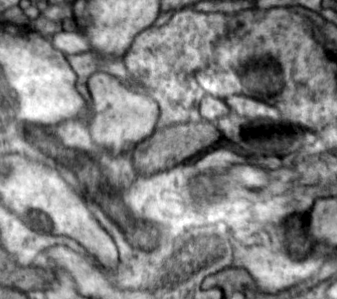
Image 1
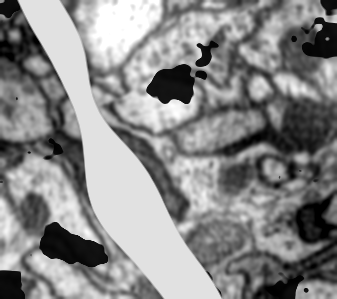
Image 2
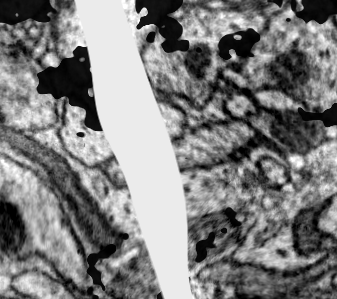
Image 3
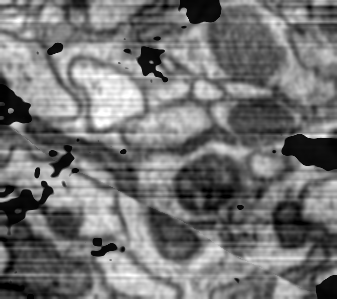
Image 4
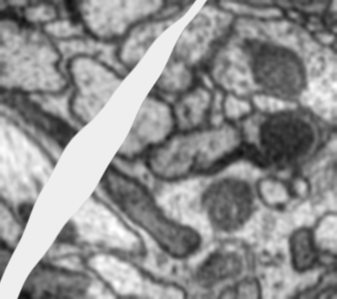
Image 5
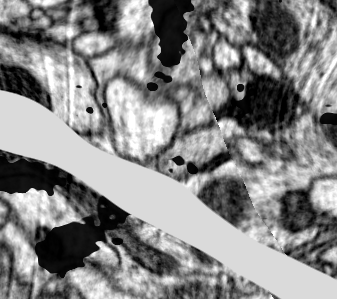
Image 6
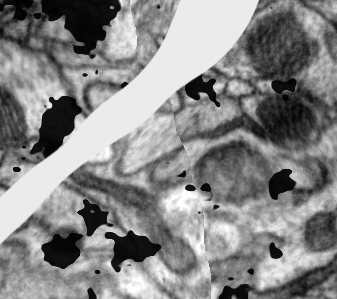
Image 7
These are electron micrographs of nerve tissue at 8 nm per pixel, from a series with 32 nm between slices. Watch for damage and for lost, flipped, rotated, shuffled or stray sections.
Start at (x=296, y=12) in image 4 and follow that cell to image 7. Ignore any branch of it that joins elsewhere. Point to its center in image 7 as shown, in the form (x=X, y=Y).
(x=335, y=9)

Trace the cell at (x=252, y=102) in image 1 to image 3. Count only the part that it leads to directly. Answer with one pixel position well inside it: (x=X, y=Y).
(x=271, y=99)

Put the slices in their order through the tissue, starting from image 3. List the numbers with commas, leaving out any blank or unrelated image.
3, 2, 1, 6, 5, 7, 4

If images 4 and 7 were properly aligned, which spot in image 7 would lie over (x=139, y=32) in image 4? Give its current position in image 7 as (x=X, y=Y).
(x=140, y=19)

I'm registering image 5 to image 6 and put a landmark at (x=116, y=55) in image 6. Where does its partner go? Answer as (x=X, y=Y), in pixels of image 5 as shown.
(x=82, y=43)

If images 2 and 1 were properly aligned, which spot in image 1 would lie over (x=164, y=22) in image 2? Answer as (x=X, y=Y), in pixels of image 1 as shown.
(x=157, y=19)

